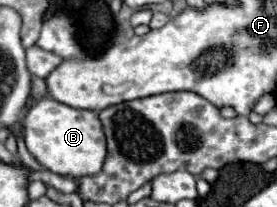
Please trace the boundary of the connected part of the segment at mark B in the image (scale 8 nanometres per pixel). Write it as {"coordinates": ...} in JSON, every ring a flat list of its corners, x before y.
{"coordinates":[[41,97,29,107,23,119,23,139,29,153,49,171,65,177,95,175,103,167,105,159,105,135,95,111,83,111,67,107,53,97]]}

